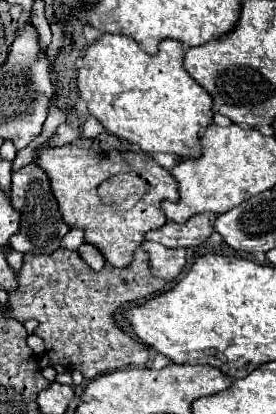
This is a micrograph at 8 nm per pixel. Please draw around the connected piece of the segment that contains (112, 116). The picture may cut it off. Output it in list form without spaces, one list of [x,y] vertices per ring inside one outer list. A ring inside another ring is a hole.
[[[105,33],[85,49],[83,65],[77,71],[77,91],[85,99],[89,113],[97,117],[109,133],[139,145],[141,151],[175,153],[181,157],[199,155],[199,133],[211,123],[213,101],[209,93],[205,93],[205,89],[201,89],[201,85],[197,85],[183,69],[183,45],[179,41],[163,39],[159,51],[149,55],[131,37]]]

